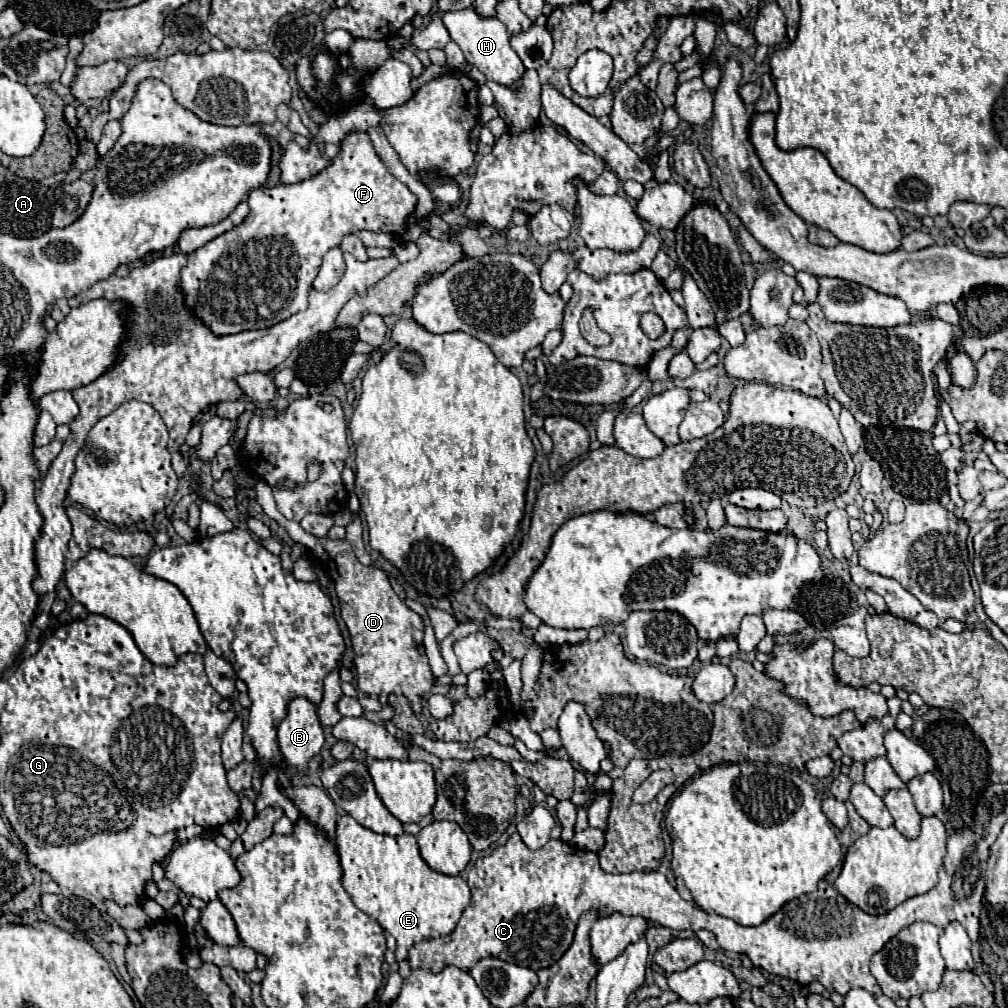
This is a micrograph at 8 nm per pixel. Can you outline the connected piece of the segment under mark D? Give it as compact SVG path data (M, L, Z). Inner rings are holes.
M257 483L257 501L263 511L275 519L293 541L303 543L313 555L325 565L329 575L335 581L335 591L341 601L341 617L349 629L351 643L355 649L355 667L357 667L357 681L359 689L367 695L375 697L389 697L389 695L405 695L411 711L421 713L423 695L433 687L433 673L429 667L429 659L423 649L423 635L425 635L425 621L413 609L405 605L393 591L387 575L377 567L365 567L357 561L349 541L329 539L329 537L313 537L305 533L297 521L287 521L273 499L273 491L267 483Z

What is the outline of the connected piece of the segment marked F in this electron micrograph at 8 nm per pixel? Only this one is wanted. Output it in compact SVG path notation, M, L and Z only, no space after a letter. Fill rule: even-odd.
M351 131L345 135L345 139L341 141L339 145L339 153L335 159L331 159L331 163L317 175L313 175L311 179L305 179L301 183L293 183L293 185L275 185L275 187L259 187L259 189L253 189L249 193L249 215L247 219L237 225L235 229L219 235L217 239L209 241L207 245L203 245L201 249L197 249L195 253L187 255L187 267L181 271L181 289L185 289L185 301L189 301L189 307L197 313L197 317L205 317L205 321L209 321L209 327L213 329L213 333L221 333L221 335L229 335L229 333L239 333L239 331L245 331L245 329L263 329L263 327L271 327L279 321L285 321L289 319L293 313L299 313L299 311L305 311L307 309L307 293L313 285L313 279L317 277L319 269L321 269L321 261L323 261L323 255L341 245L341 239L345 235L357 235L359 231L367 229L367 231L375 231L375 233L389 233L389 235L397 235L399 243L405 243L403 235L407 233L407 223L405 219L415 211L417 207L417 197L407 189L407 185L403 185L401 181L397 181L389 169L385 167L385 163L379 159L379 155L375 153L373 149L373 143L369 141L369 135L363 133L363 131Z

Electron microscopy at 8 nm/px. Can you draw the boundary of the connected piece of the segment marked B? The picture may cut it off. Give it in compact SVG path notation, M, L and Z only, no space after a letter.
M301 697L293 699L289 703L287 717L279 725L277 741L285 763L295 771L307 775L309 761L319 753L325 741L315 705Z

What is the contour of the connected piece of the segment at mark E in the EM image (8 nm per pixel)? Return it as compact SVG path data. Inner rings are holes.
M345 813L337 821L335 845L343 869L341 883L345 891L361 911L397 939L397 961L407 959L407 951L415 941L449 935L471 903L467 883L461 877L433 871L419 855L413 835L379 835Z

